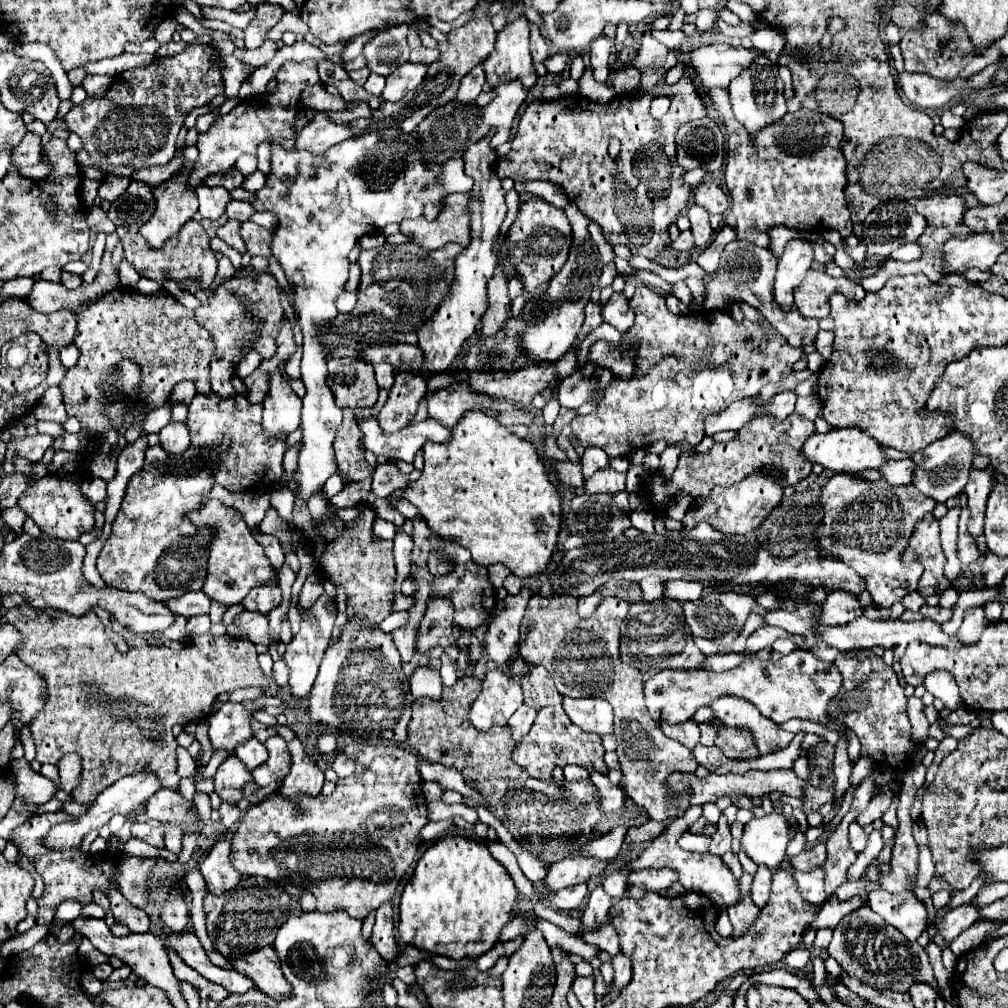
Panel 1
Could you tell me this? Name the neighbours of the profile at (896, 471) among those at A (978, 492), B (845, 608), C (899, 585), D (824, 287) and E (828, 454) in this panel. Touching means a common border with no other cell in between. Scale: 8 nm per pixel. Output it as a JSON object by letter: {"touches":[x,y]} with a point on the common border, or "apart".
{"A":"apart","B":"apart","C":{"touches":[882,479]},"D":"apart","E":{"touches":[872,468]}}

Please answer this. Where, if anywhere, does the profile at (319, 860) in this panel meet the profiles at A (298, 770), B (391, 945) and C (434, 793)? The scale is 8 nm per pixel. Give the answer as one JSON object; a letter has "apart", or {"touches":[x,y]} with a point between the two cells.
{"A":{"touches":[307,795]},"B":{"touches":[382,904]},"C":{"touches":[423,793]}}

